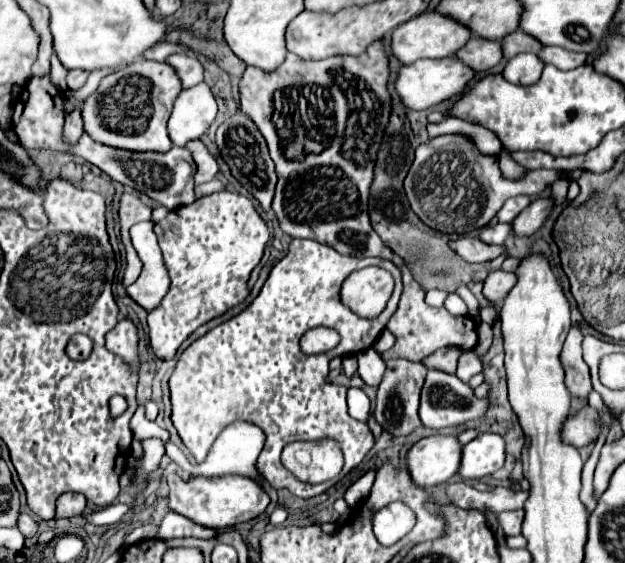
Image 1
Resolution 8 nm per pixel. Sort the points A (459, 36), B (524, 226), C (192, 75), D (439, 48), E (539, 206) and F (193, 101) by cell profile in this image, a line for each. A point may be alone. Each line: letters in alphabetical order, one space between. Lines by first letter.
A D
B E
C
F

